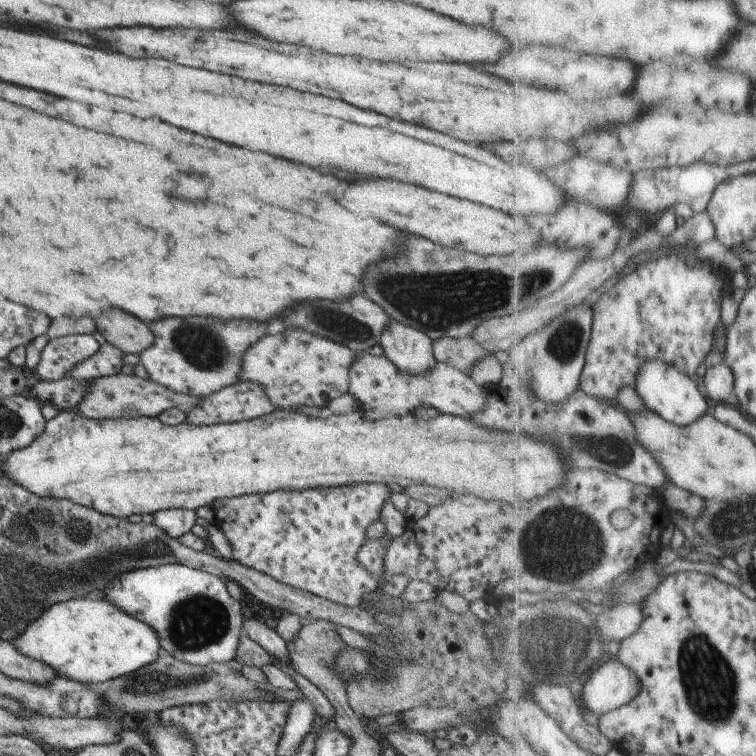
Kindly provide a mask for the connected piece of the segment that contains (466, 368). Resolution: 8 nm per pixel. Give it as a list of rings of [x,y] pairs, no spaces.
[[[465,337],[433,340],[431,354],[436,362],[449,364],[467,375],[481,358],[487,356],[488,352],[471,337]]]

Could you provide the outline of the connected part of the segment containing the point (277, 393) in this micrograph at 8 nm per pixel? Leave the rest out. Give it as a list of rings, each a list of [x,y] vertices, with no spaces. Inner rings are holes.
[[[285,330],[267,334],[241,354],[239,381],[255,382],[269,396],[276,410],[289,411],[293,406],[325,408],[327,402],[347,393],[347,372],[356,352],[317,334],[303,330]]]

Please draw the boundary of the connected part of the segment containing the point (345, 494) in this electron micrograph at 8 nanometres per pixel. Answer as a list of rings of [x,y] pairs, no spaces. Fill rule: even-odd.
[[[353,484],[347,488],[331,490],[303,490],[303,492],[271,492],[241,498],[221,498],[209,507],[213,512],[213,524],[223,532],[229,548],[230,560],[235,560],[247,568],[267,574],[269,578],[299,588],[313,596],[326,598],[343,606],[357,606],[364,595],[376,590],[376,581],[364,568],[357,566],[355,556],[364,543],[365,528],[376,521],[380,508],[391,496],[386,484]]]

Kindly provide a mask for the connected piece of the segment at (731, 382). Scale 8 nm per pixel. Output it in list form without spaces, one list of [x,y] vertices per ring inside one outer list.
[[[717,361],[713,366],[706,368],[703,382],[708,396],[715,402],[736,404],[735,376],[724,362]]]

